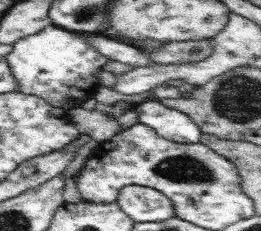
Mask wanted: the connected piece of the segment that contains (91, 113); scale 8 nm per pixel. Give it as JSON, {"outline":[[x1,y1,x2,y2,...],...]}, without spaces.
{"outline":[[104,107,97,109,74,108,65,111,72,125,79,129,79,133,92,136,92,139,108,141,117,133,120,133,121,125,114,117,108,117]]}

